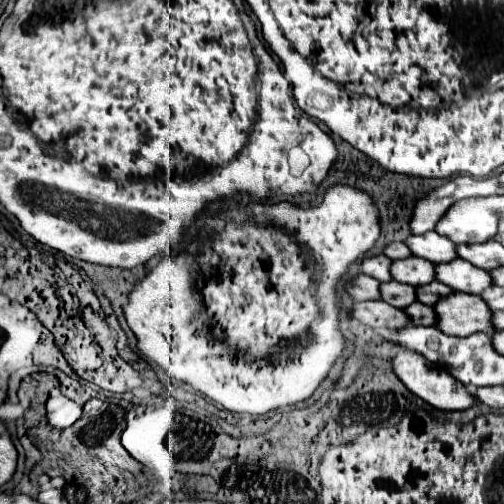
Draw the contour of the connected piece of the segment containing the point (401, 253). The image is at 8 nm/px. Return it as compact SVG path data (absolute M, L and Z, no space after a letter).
M389 243L389 245L385 245L383 253L385 253L389 259L405 259L405 257L411 255L409 249L405 247L405 243Z

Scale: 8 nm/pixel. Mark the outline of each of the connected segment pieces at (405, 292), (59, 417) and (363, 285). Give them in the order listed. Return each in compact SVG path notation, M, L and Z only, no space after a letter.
M397 281L381 283L381 299L393 307L407 307L415 303L415 289L411 285L401 285Z
M63 395L49 397L49 401L47 401L47 421L49 421L51 427L57 427L57 429L71 427L79 417L81 417L81 407L75 401L71 401Z
M355 275L351 279L351 285L347 287L347 293L355 301L369 301L369 299L379 299L379 281L369 277L369 275Z

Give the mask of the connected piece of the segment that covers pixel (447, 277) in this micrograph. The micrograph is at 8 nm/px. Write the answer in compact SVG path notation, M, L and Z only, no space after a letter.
M455 259L453 263L437 263L437 281L447 283L453 291L479 295L485 287L491 285L491 277L487 271L473 267L463 259Z

